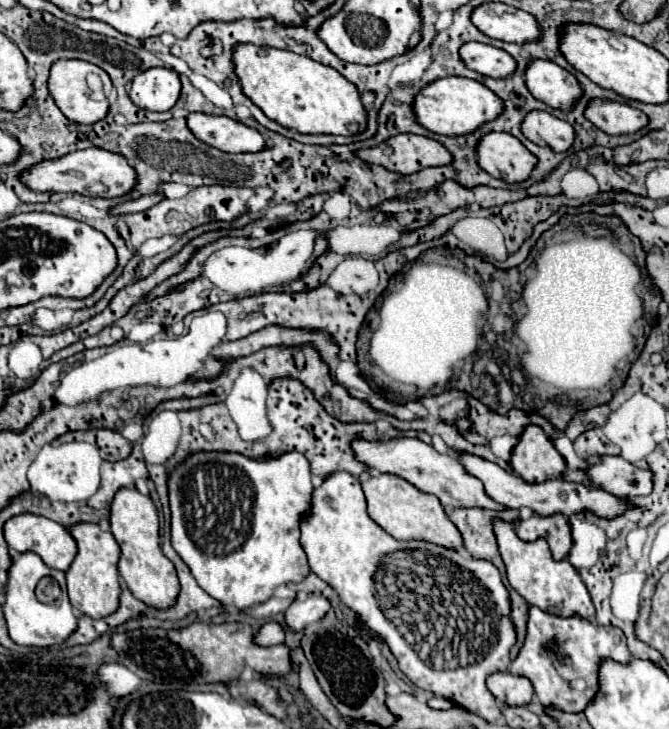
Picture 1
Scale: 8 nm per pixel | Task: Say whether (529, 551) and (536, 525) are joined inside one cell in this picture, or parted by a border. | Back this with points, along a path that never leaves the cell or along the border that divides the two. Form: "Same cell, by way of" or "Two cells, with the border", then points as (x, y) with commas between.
Two cells, with the border (516, 527), (517, 536), (523, 542), (534, 542), (539, 540), (539, 538), (544, 538), (549, 545), (553, 560), (563, 561), (567, 559)

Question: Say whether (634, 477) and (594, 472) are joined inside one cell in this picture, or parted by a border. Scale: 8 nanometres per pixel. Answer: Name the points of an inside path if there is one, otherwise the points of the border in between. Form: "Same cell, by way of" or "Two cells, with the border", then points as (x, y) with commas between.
Same cell, by way of (626, 474)

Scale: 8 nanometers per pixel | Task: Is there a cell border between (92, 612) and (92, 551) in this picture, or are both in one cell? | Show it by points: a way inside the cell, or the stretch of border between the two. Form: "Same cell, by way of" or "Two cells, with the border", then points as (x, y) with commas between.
Same cell, by way of (78, 582)

